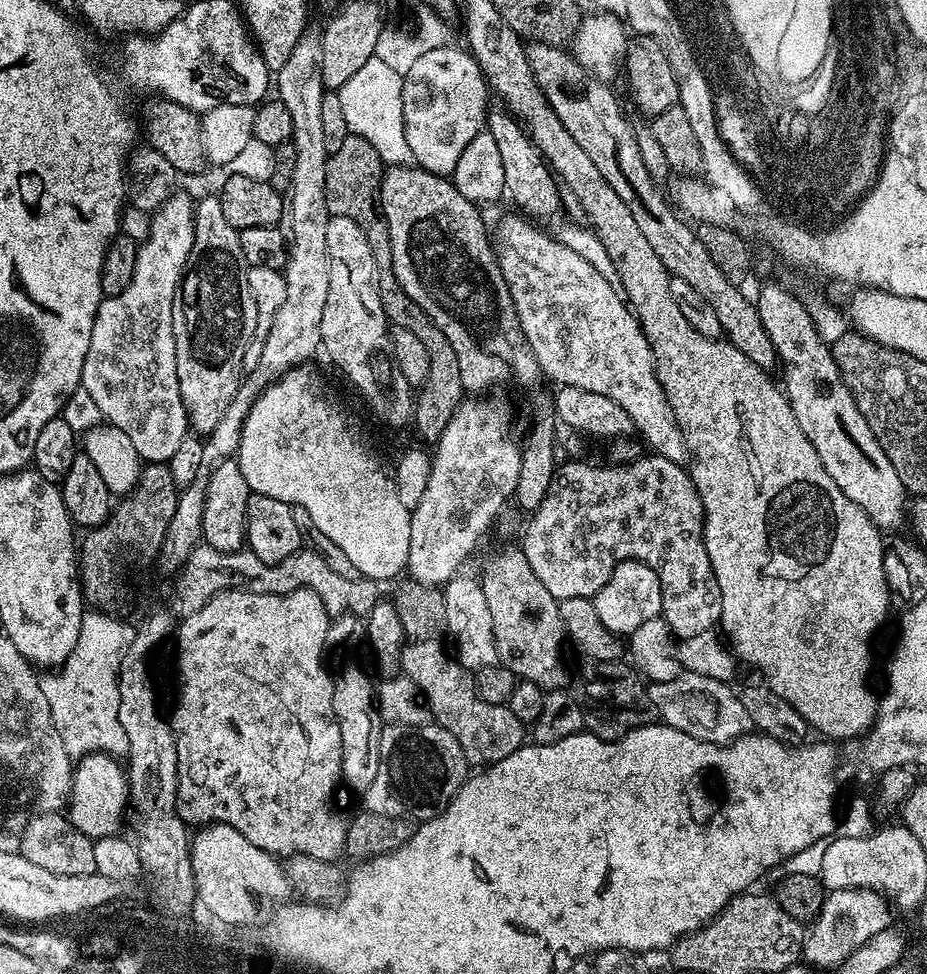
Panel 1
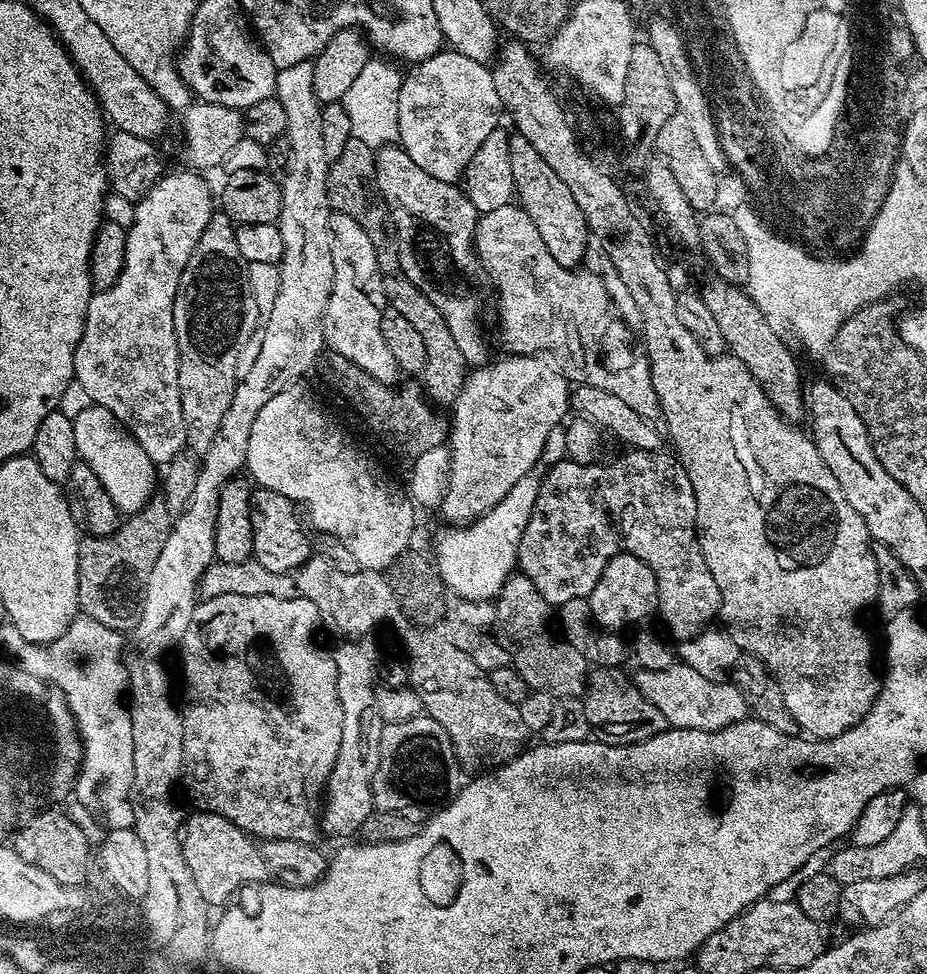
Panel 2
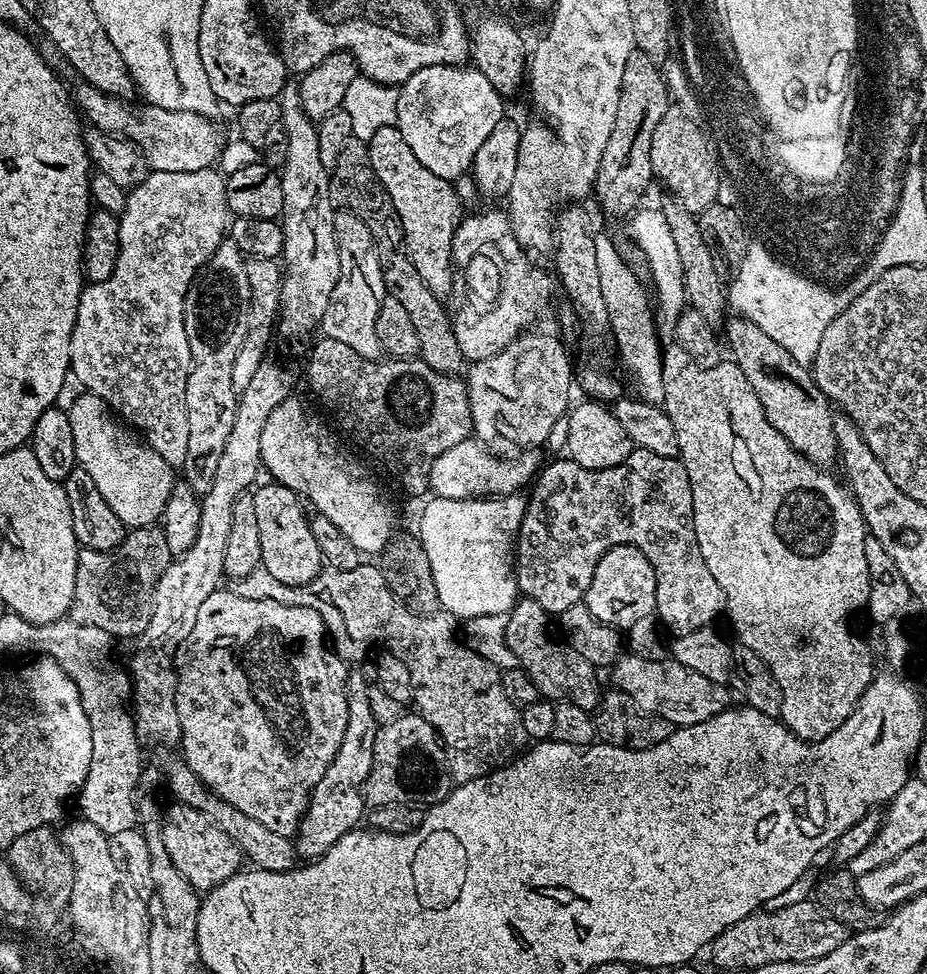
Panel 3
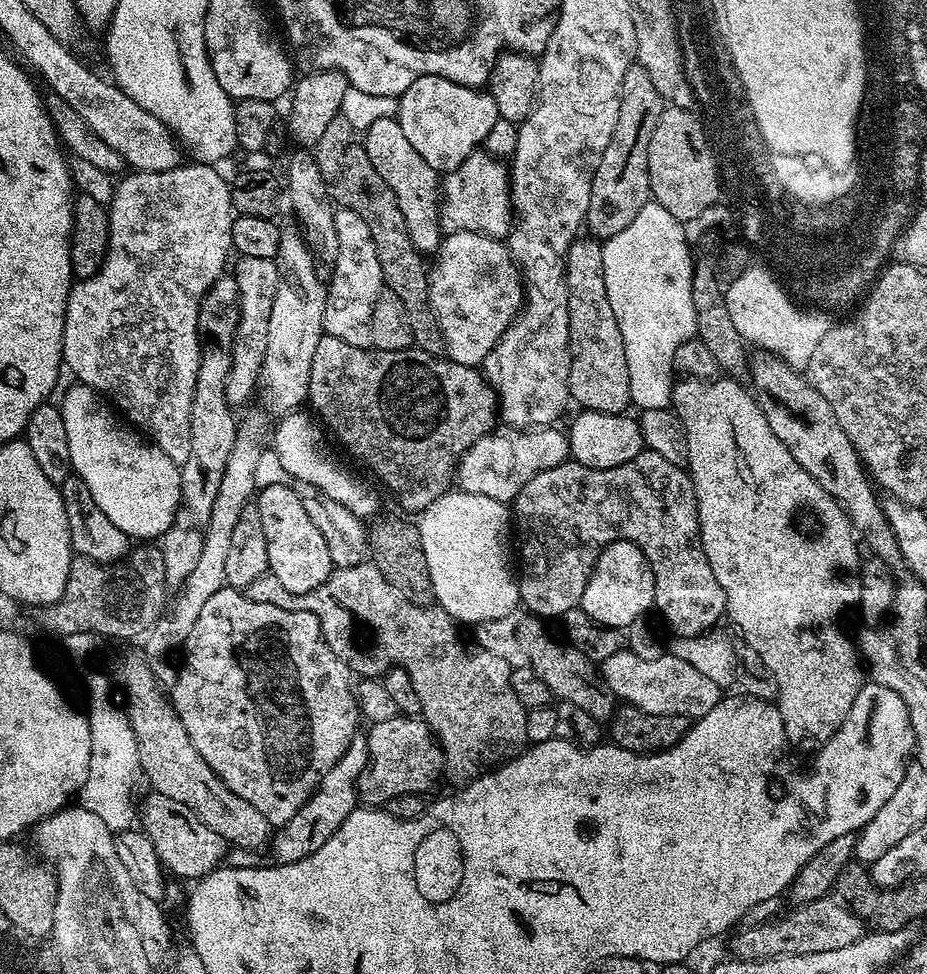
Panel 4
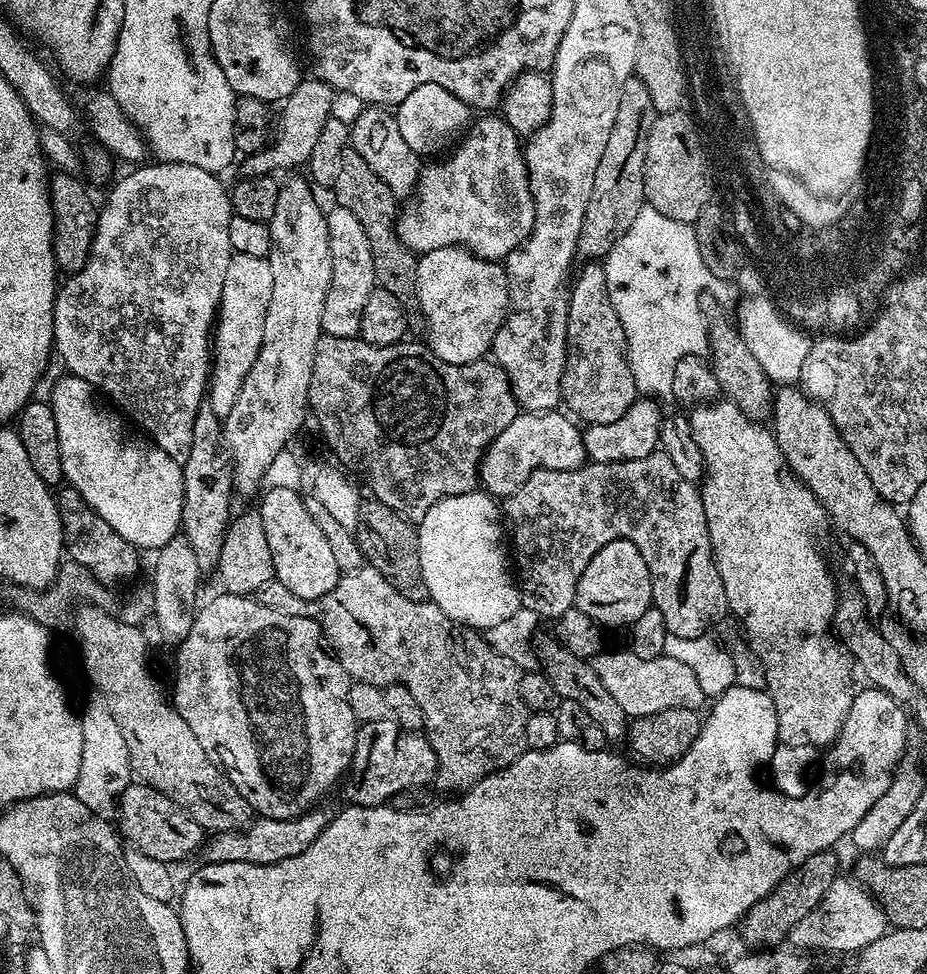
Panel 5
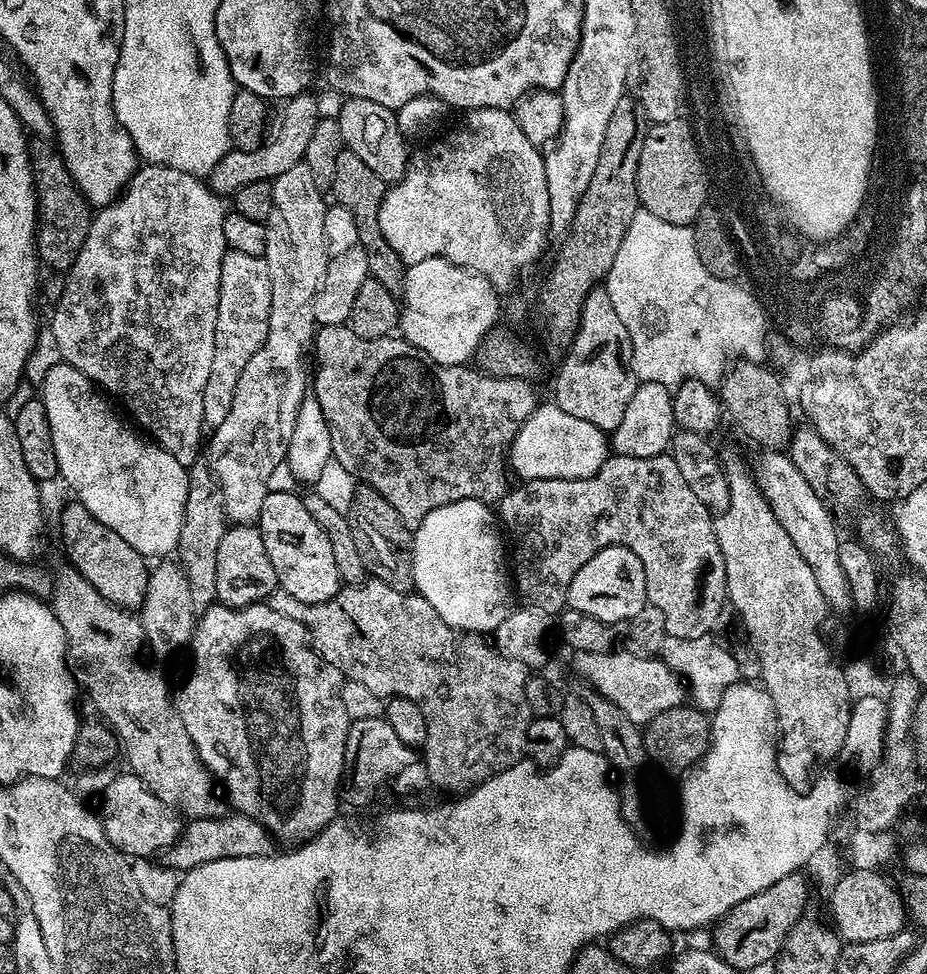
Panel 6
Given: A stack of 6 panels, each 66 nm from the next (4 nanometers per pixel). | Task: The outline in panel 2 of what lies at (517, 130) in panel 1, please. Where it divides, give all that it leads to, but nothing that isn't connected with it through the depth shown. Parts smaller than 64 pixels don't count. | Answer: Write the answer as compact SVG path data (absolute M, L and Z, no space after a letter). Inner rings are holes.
M519 134L509 135L510 142L510 174L514 174L515 195L518 197L518 203L524 212L534 222L538 234L546 242L550 254L554 254L554 262L561 264L563 268L573 270L579 269L584 260L584 255L588 252L588 240L590 233L588 222L582 214L582 206L574 202L574 194L546 166L546 158L526 142L526 138Z

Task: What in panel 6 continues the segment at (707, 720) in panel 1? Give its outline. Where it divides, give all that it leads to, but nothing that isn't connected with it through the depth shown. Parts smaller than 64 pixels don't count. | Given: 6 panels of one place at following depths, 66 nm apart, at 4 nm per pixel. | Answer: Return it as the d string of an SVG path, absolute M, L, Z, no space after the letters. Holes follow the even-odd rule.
M613 650L602 654L578 652L571 657L572 668L588 683L593 692L602 694L618 706L630 718L630 722L646 725L662 710L681 707L686 700L686 684L669 664L657 658L634 658L634 654Z

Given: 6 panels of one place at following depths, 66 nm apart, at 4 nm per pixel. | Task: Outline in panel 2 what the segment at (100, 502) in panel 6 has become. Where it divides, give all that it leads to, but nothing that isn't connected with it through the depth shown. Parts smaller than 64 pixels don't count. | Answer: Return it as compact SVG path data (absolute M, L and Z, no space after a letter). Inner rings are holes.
M97 404L82 410L72 425L77 457L98 474L102 486L106 486L106 494L110 494L110 502L114 502L121 514L141 512L158 492L158 466L150 454L138 446L131 432L116 421L110 410Z

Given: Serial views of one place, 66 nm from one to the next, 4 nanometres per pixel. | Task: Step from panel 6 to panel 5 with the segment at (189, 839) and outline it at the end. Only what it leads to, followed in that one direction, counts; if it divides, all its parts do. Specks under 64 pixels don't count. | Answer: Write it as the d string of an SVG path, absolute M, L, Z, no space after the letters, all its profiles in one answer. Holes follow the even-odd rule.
M316 806L311 810L295 816L290 820L255 819L247 828L238 832L218 832L207 837L202 848L202 856L209 864L222 862L250 862L251 864L273 864L286 862L294 854L302 854L322 830L326 830L330 816L323 812L323 807Z

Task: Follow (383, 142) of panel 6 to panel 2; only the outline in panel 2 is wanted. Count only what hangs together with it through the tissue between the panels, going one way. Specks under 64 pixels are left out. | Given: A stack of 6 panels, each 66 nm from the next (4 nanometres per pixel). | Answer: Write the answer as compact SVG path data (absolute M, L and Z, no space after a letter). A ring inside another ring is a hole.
M399 143L385 144L377 147L376 153L376 185L388 204L388 212L396 226L396 245L400 259L400 271L404 279L418 286L422 294L438 307L439 313L446 320L450 334L457 343L458 350L470 366L479 366L488 359L488 346L478 326L478 306L472 296L468 296L464 282L464 268L474 264L474 241L476 239L476 221L478 213L474 202L464 193L463 187L450 181L443 181L426 174L425 170L413 161Z

